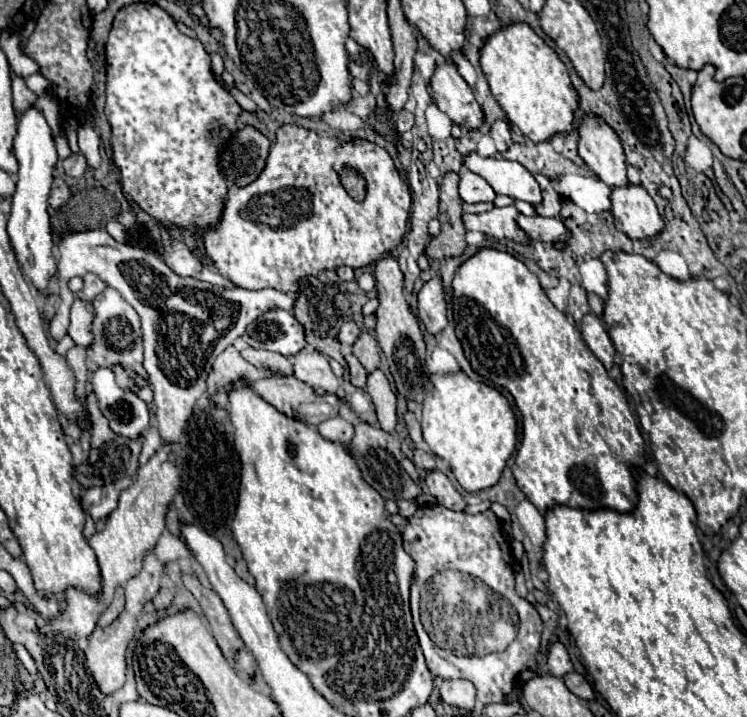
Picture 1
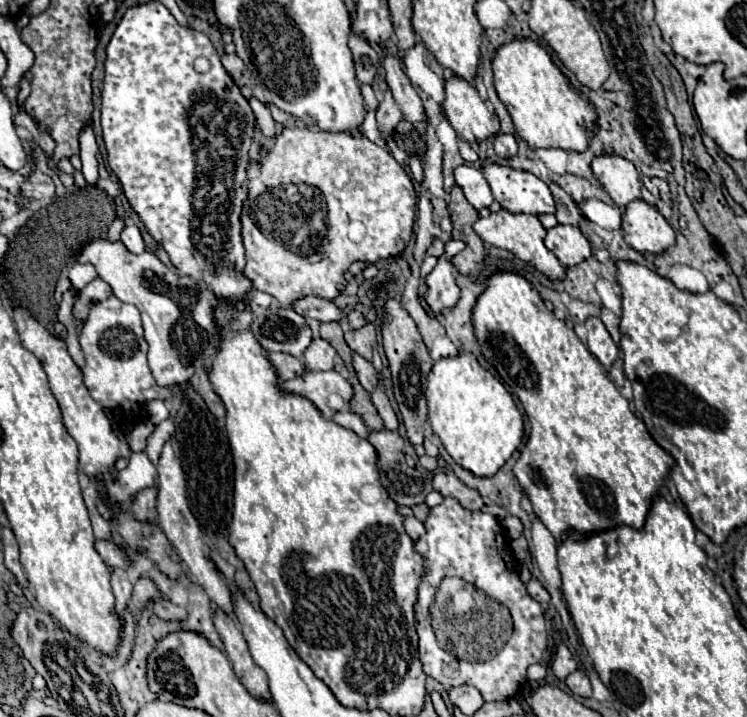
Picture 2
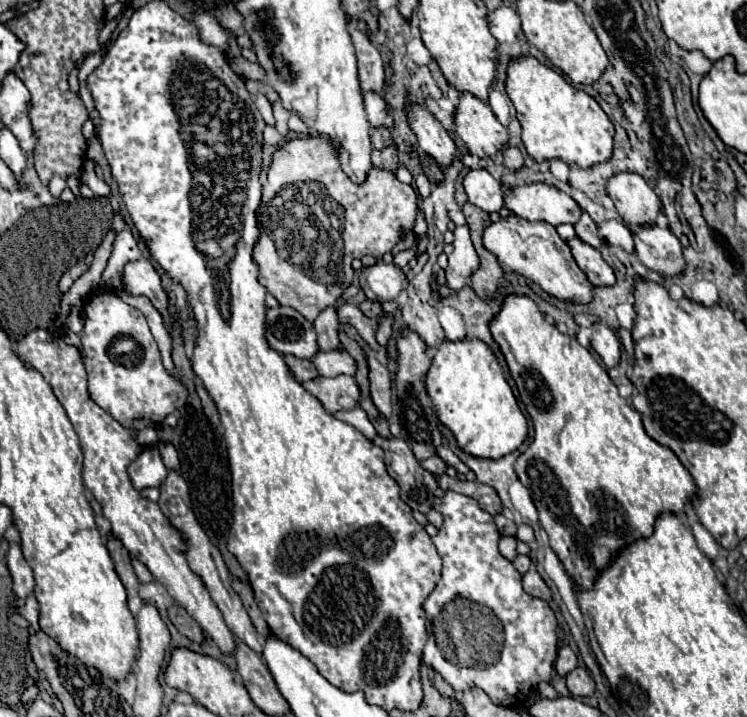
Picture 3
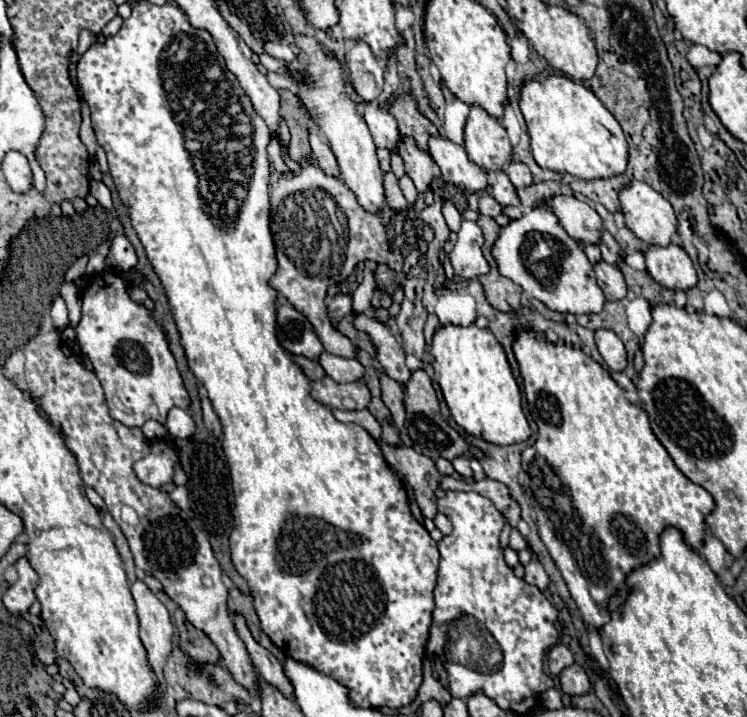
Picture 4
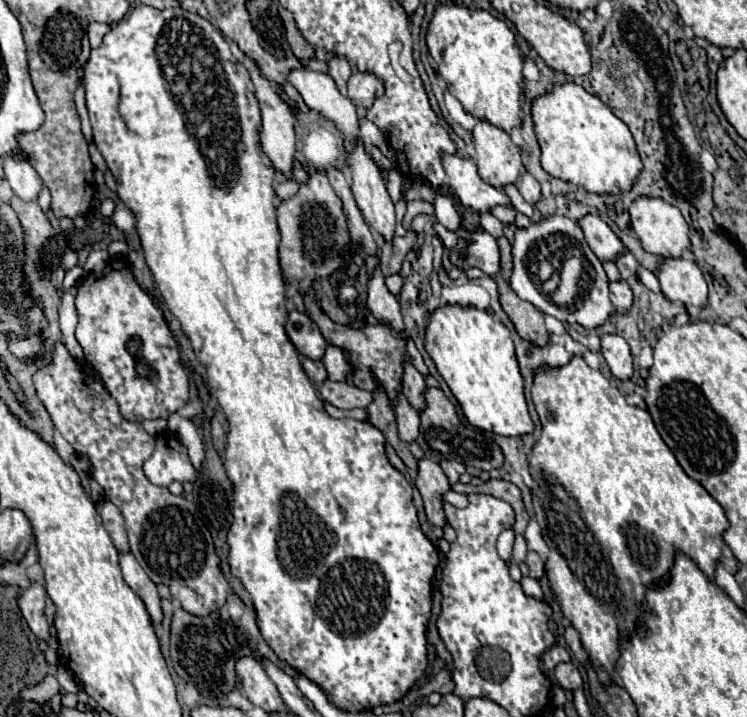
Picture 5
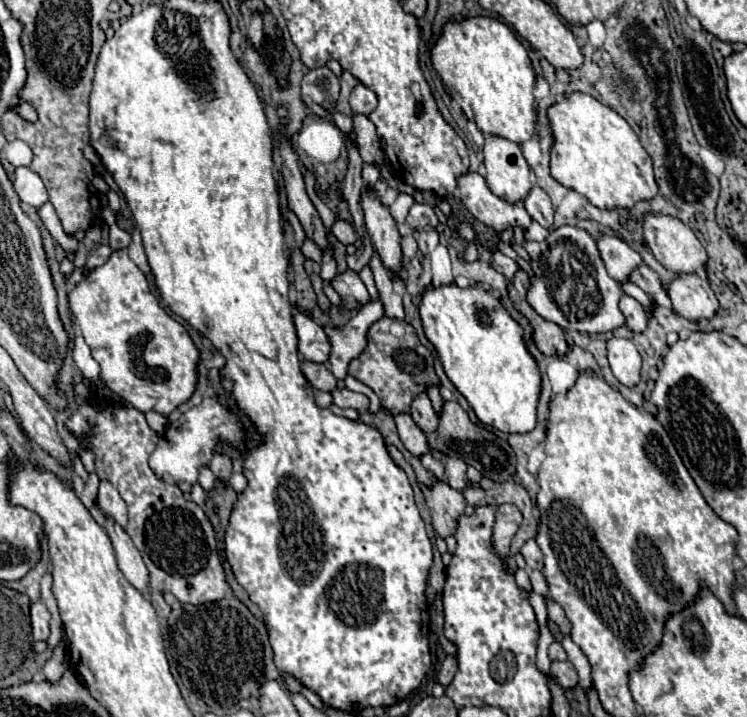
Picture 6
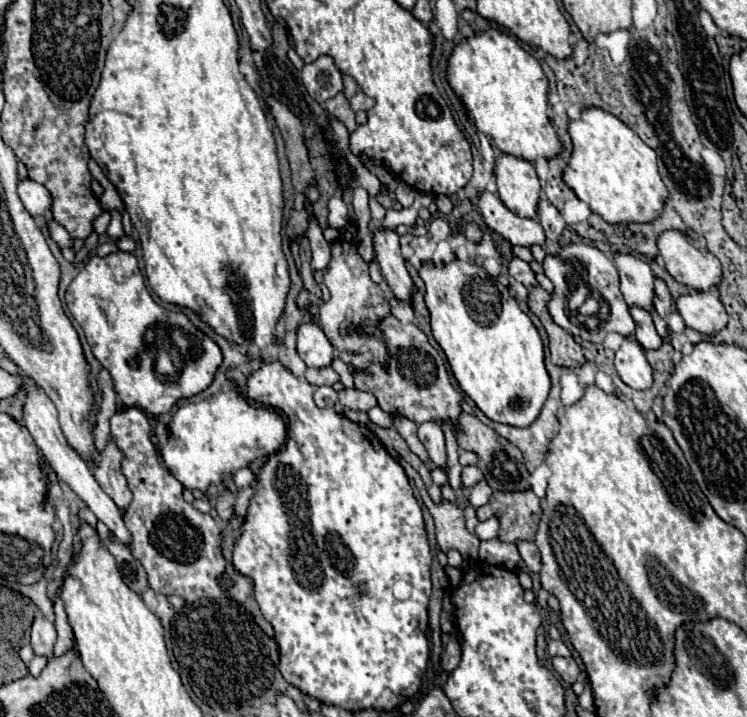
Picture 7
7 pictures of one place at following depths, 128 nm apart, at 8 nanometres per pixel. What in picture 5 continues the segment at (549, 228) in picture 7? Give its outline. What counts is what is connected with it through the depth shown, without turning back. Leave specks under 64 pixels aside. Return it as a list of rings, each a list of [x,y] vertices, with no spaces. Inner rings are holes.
[[[520,170],[520,180],[516,182],[516,188],[520,190],[520,194],[524,196],[526,202],[534,204],[536,200],[540,200],[540,184],[526,172],[526,170]]]

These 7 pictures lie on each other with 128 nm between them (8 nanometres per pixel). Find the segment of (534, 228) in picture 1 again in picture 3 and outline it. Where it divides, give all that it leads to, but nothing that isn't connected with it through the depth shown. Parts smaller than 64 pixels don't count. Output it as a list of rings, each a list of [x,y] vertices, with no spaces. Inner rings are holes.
[[[578,236],[566,240],[566,244],[570,246],[578,268],[588,276],[588,280],[594,286],[610,286],[610,284],[614,284],[614,272],[602,260],[602,256],[600,256],[600,252],[596,248],[582,242]]]

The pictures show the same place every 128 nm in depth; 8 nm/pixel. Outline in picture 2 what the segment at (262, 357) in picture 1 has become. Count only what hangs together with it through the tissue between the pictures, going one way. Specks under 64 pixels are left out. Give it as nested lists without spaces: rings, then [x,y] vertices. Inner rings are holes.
[[[268,352],[266,358],[270,360],[270,364],[272,364],[272,368],[276,370],[276,374],[278,374],[280,380],[290,380],[290,378],[300,376],[300,374],[306,372],[304,364],[302,364],[298,358],[288,356],[288,354],[284,354],[284,352]]]

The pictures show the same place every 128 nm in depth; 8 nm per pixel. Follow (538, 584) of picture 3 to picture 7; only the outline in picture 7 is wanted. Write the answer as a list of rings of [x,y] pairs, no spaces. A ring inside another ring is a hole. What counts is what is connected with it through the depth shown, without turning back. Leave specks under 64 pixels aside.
[[[520,542],[518,550],[520,550],[520,556],[526,562],[528,570],[530,572],[540,572],[540,552],[538,552],[536,544],[534,542]]]

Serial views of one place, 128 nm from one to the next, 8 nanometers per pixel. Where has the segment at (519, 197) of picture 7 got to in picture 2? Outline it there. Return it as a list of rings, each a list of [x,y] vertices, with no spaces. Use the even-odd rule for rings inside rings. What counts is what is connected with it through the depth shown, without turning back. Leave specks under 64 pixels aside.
[[[450,76],[446,80],[442,108],[444,108],[446,120],[458,132],[458,136],[462,136],[464,140],[470,140],[470,144],[478,144],[478,142],[472,142],[472,140],[486,140],[488,136],[492,136],[492,134],[496,134],[500,130],[496,114],[486,108],[484,100],[478,96],[476,88],[470,82],[466,82],[464,78],[460,78],[460,76]]]

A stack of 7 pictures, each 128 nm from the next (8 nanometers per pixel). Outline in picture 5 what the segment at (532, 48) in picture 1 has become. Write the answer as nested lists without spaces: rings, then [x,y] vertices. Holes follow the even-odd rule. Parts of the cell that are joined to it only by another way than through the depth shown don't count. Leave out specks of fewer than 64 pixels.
[[[574,82],[558,84],[534,98],[532,122],[540,144],[542,168],[560,180],[570,180],[588,192],[624,192],[640,174],[640,156],[628,126],[594,94]]]

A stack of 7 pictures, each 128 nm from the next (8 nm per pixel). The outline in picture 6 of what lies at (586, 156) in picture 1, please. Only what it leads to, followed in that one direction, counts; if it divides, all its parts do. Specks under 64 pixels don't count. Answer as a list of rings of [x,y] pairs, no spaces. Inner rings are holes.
[[[646,214],[642,228],[644,228],[644,242],[648,244],[648,248],[652,250],[654,258],[664,268],[668,268],[668,270],[672,270],[676,274],[688,274],[688,272],[696,272],[700,266],[706,264],[706,252],[704,252],[702,244],[698,242],[698,238],[694,236],[692,228],[688,228],[676,216]]]

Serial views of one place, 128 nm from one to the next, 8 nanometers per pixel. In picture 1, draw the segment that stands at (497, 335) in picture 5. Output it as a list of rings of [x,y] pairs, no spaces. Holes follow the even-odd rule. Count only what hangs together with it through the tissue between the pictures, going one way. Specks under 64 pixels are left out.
[[[466,374],[432,376],[432,390],[422,402],[422,436],[430,452],[448,462],[454,478],[466,492],[492,488],[516,446],[516,416],[508,400]]]

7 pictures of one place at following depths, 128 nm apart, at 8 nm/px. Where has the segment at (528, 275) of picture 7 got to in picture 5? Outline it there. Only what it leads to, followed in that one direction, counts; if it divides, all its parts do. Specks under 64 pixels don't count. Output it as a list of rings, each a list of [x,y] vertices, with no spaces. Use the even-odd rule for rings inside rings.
[[[460,228],[456,232],[462,240],[466,240],[466,248],[460,252],[460,258],[470,268],[480,268],[484,274],[494,276],[500,268],[500,254],[496,238],[490,236],[486,230],[466,230]]]

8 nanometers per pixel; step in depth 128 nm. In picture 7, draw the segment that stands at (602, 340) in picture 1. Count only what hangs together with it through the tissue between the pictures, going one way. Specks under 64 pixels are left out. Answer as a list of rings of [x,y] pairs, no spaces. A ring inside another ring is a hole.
[[[634,336],[626,338],[616,352],[614,368],[624,384],[630,388],[646,390],[652,386],[652,368],[644,356],[642,346],[634,340]]]

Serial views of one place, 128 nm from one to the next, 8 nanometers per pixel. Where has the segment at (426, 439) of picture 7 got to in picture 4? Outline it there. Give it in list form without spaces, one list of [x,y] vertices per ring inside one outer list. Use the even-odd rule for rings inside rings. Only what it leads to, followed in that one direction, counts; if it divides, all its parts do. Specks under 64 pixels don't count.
[[[356,314],[354,316],[354,326],[356,326],[356,330],[366,332],[370,336],[370,342],[372,342],[372,348],[374,348],[374,360],[382,366],[382,370],[390,378],[404,384],[412,372],[404,364],[406,354],[402,350],[402,344],[390,334],[386,324],[378,322],[372,316]]]

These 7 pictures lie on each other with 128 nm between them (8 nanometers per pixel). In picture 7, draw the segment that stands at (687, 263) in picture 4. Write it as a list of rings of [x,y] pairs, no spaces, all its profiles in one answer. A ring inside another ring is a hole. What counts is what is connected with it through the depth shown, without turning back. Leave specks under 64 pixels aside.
[[[690,290],[688,294],[682,294],[676,300],[676,310],[688,328],[694,328],[702,334],[714,334],[728,322],[728,314],[714,290]]]

